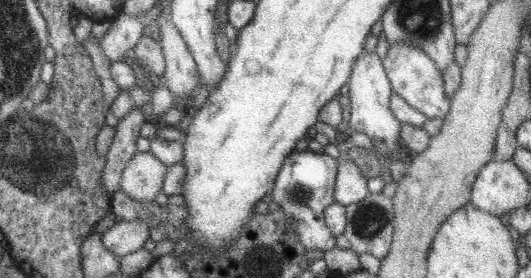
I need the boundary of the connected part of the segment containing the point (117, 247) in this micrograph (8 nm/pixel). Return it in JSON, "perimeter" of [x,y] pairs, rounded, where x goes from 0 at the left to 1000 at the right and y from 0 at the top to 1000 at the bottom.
{"perimeter":[[[266,791],[215,799],[200,835],[188,838],[188,860],[196,892],[226,928],[262,899],[279,856],[279,827]]]}

